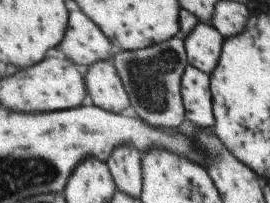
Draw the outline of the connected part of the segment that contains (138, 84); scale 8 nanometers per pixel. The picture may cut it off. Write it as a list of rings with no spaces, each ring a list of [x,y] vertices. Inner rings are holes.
[[[178,34],[161,44],[117,52],[113,56],[112,66],[123,84],[129,105],[147,126],[177,128],[185,120],[180,98],[181,76],[187,66],[182,40]]]

